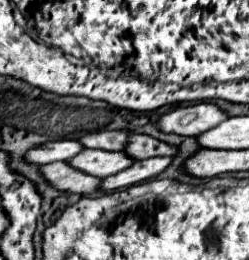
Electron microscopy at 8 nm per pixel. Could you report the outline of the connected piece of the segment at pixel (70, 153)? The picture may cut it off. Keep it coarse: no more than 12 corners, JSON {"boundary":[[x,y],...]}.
{"boundary":[[58,139],[28,151],[36,165],[68,161],[84,151],[78,139]]}

